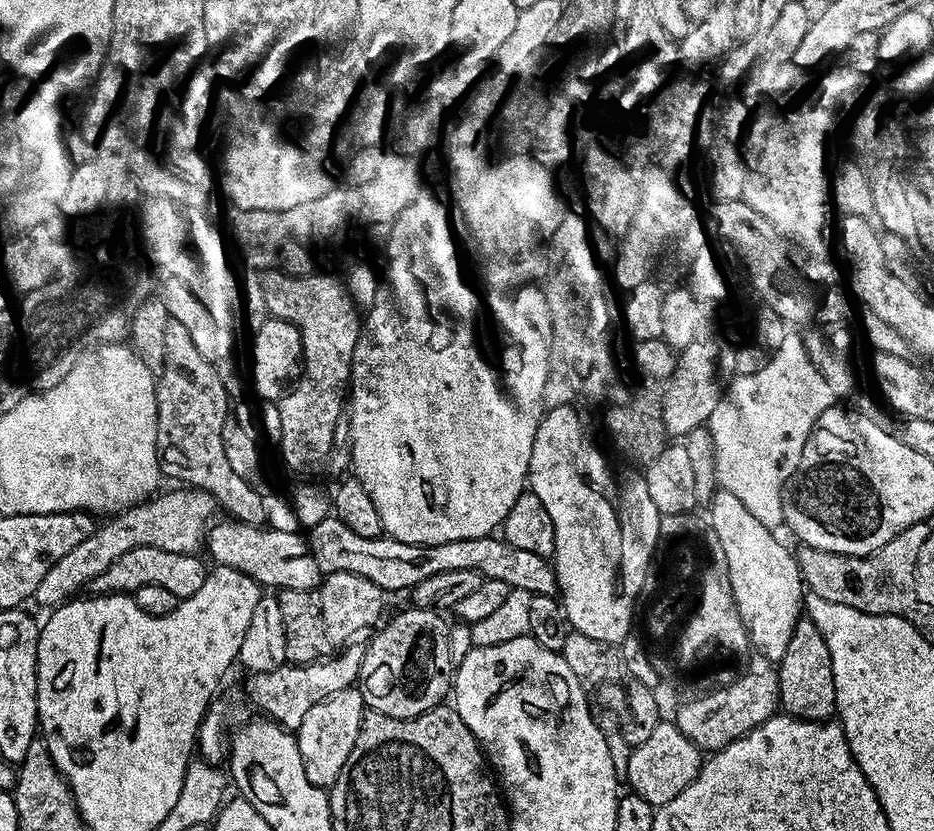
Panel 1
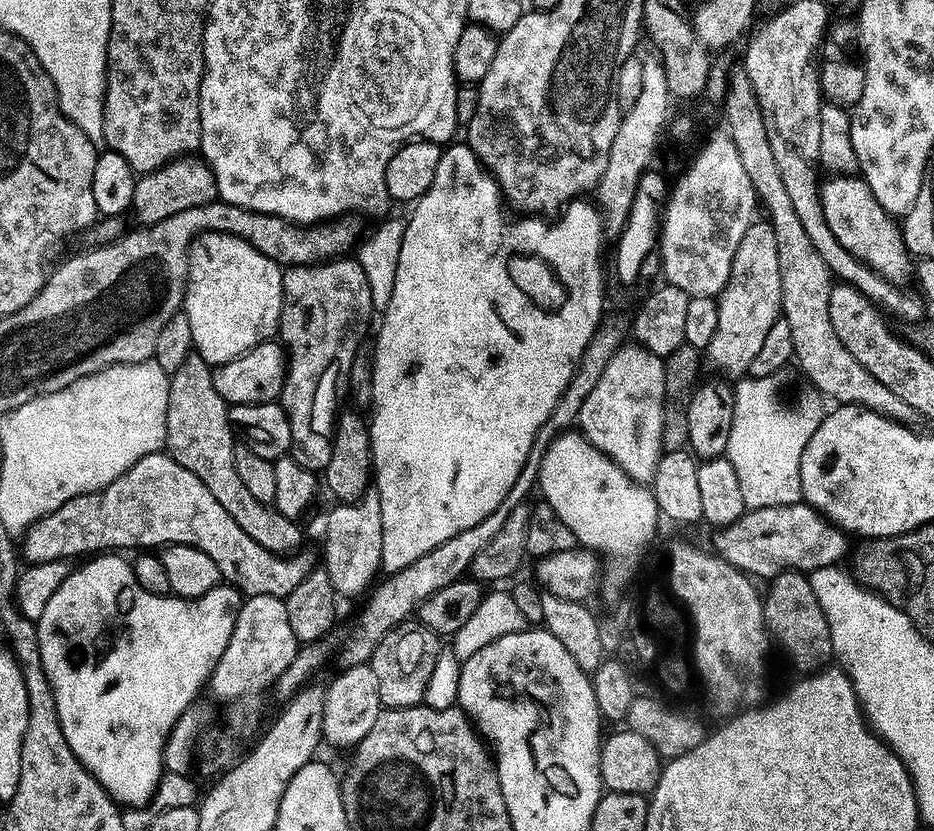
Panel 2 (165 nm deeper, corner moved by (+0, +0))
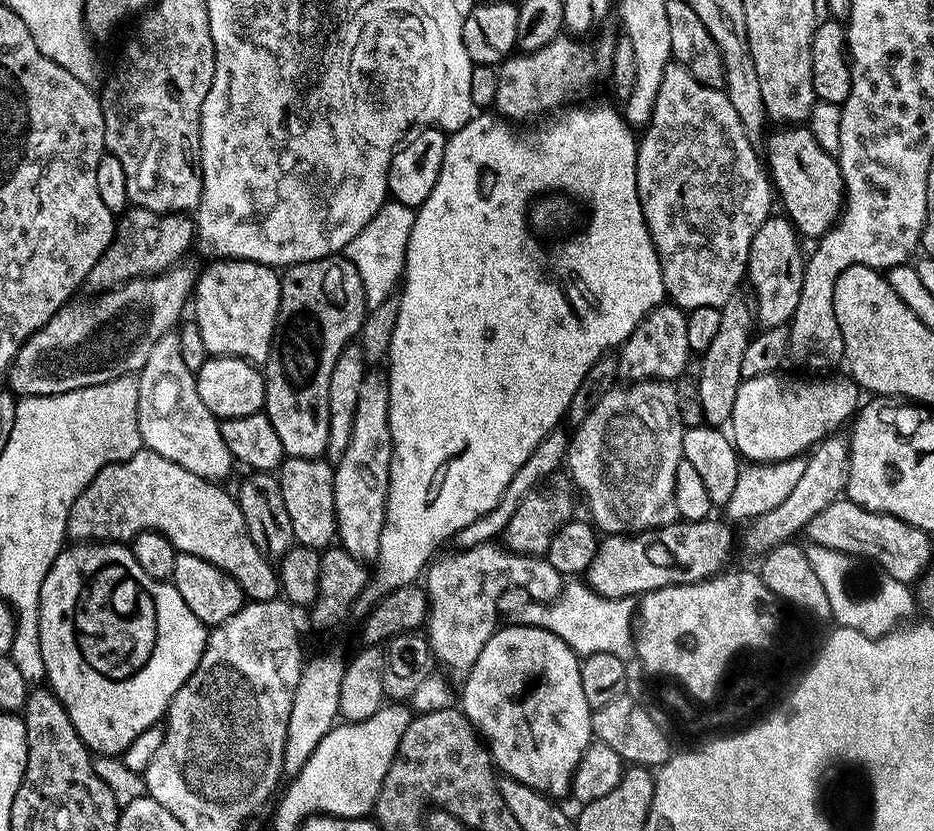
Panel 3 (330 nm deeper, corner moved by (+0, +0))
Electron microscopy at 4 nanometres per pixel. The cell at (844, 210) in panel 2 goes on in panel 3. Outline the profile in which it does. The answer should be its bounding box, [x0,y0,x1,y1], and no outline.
[766,126,845,238]

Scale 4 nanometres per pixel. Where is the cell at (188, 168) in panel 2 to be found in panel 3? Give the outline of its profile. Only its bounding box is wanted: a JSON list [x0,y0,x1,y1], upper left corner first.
[85,207,196,292]

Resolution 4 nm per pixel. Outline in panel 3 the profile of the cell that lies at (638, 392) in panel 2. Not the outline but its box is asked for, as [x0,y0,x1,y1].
[566,380,684,534]

